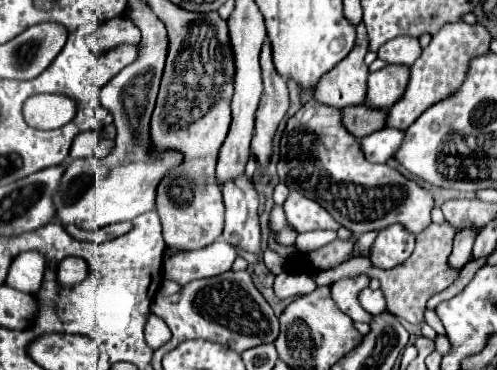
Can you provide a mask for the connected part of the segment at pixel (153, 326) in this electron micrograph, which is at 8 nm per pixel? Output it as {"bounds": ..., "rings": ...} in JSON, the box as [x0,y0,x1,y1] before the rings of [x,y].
{"bounds":[144,313,172,349],"rings":[[[150,313],[150,321],[146,323],[144,327],[144,333],[146,333],[146,343],[150,345],[150,349],[160,349],[164,343],[170,341],[172,334],[168,326],[158,319],[156,315]]]}

